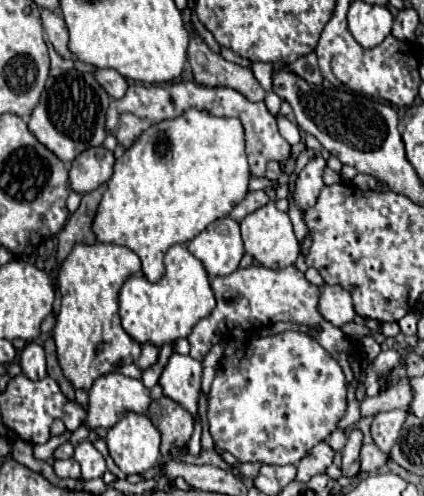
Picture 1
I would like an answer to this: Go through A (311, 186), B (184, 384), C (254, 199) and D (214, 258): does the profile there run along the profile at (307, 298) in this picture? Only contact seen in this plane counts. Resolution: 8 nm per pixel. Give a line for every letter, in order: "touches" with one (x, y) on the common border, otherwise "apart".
A: apart
B: touches (193, 358)
C: apart
D: touches (225, 275)

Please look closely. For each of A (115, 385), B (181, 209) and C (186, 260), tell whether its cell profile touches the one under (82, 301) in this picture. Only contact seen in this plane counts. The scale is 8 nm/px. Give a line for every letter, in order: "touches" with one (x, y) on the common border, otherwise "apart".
A: touches (99, 377)
B: touches (125, 247)
C: touches (118, 310)

